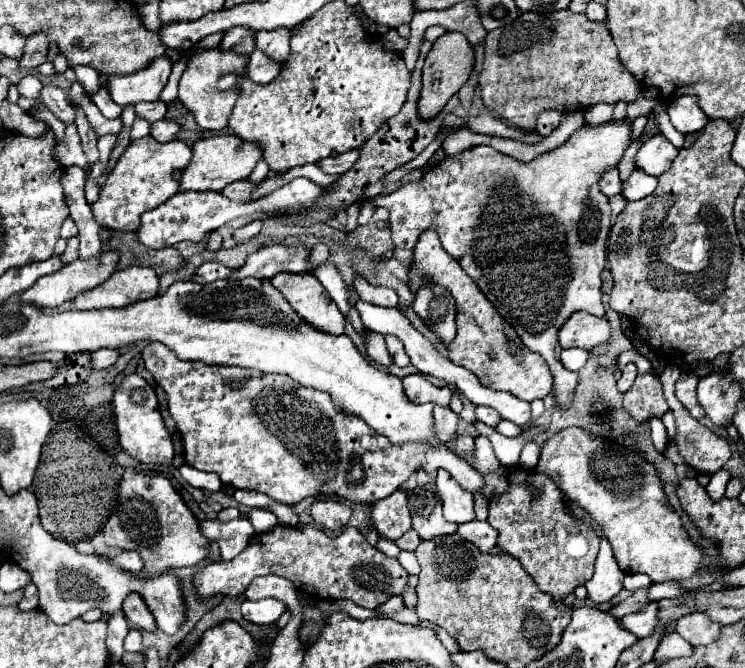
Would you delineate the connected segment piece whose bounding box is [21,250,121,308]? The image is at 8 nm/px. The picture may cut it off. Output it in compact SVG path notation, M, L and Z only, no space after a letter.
M105 250L101 256L97 258L87 258L87 260L81 260L77 258L75 262L71 264L65 264L61 270L57 270L55 274L47 274L43 278L39 278L29 290L23 292L23 302L29 302L29 304L35 304L39 308L55 308L55 306L61 306L63 302L67 300L73 300L77 296L79 290L87 290L87 288L93 288L93 286L99 286L103 284L115 270L117 270L117 264L119 264L119 252L115 250Z

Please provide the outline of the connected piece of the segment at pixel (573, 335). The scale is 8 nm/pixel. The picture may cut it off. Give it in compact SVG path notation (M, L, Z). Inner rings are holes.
M589 312L571 314L569 320L559 330L559 344L563 348L591 350L593 346L605 340L607 340L607 320L593 316Z

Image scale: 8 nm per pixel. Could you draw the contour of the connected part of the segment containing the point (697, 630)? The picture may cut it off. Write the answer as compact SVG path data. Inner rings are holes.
M689 614L677 622L675 632L681 634L693 646L705 646L717 640L721 626L717 622L709 622L705 614Z

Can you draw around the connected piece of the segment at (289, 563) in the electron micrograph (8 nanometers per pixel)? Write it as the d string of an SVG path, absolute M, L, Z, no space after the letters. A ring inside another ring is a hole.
M277 524L265 534L255 534L247 548L233 560L213 562L193 574L193 588L201 600L217 594L239 596L251 584L251 578L277 574L293 582L293 586L319 600L351 600L363 608L377 608L391 596L403 594L407 572L397 562L373 548L357 528L345 528L339 536L327 536L323 530L305 524L303 528Z

